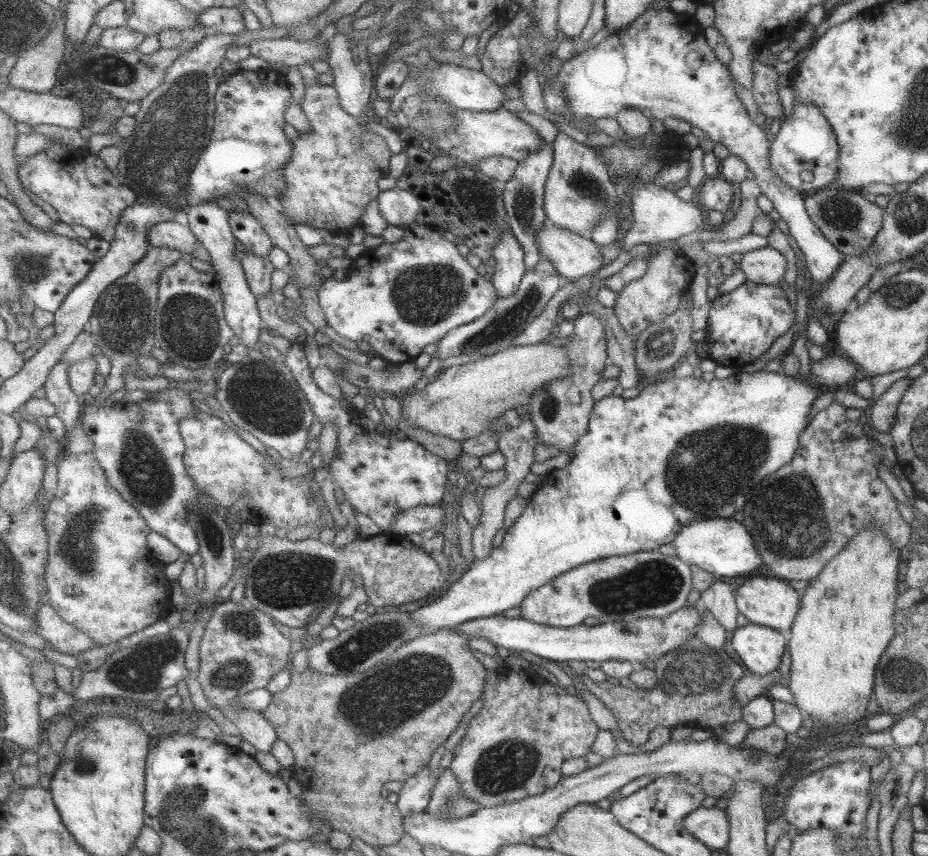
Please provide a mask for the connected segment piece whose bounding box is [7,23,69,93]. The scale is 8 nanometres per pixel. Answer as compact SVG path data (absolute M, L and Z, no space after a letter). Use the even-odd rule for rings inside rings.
M61 23L43 42L19 54L8 83L30 91L49 93L57 84L57 72L69 45L66 38L66 28Z

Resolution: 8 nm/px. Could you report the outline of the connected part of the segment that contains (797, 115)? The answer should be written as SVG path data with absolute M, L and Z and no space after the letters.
M797 102L792 111L786 113L780 129L770 142L769 168L787 186L801 193L830 186L837 179L838 144L831 125L810 102Z

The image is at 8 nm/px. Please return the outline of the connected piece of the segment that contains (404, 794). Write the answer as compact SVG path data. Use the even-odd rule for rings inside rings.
M426 766L421 772L404 781L404 788L401 789L397 801L404 818L426 812L431 793L444 769L438 767L438 770L438 773L431 773Z

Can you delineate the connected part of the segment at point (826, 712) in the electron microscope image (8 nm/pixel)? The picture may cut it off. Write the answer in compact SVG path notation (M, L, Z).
M868 526L830 558L800 595L797 616L790 626L790 637L786 642L790 656L787 687L794 698L794 705L823 726L831 728L851 724L866 712L867 701L874 689L878 660L894 635L894 604L898 595L895 583L897 564L901 559L901 549L891 546L876 526Z

